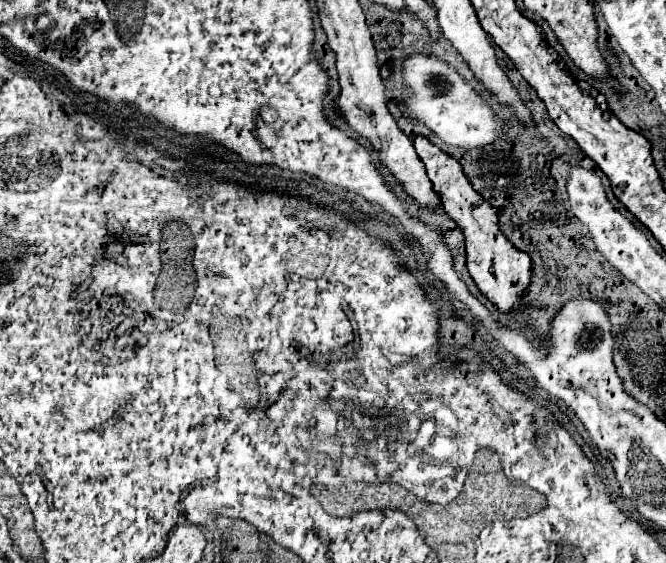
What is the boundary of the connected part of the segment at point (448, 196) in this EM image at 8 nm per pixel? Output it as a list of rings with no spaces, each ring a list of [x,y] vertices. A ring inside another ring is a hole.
[[[414,137],[414,149],[416,149],[418,157],[422,159],[422,163],[426,167],[426,173],[428,173],[428,179],[432,181],[434,191],[442,199],[444,211],[464,231],[466,255],[468,255],[466,265],[468,265],[468,271],[470,271],[472,279],[480,287],[480,291],[492,303],[496,303],[496,307],[500,311],[512,311],[512,309],[520,307],[522,305],[522,301],[520,301],[522,291],[530,283],[530,275],[532,275],[530,257],[526,253],[518,251],[502,235],[502,231],[498,227],[496,209],[472,189],[472,185],[468,183],[468,179],[462,173],[462,165],[454,157],[450,157],[444,151],[440,151],[438,147],[434,147],[432,141],[428,141],[426,137]]]

